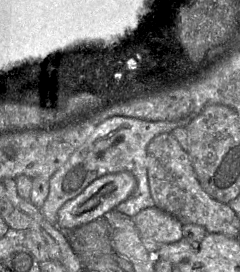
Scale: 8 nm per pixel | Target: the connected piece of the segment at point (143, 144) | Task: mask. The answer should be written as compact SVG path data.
M189 116L176 121L113 117L97 126L85 143L49 179L49 194L41 208L45 219L56 225L58 211L62 206L77 197L96 179L118 172L131 173L136 179L136 188L129 198L117 205L116 211L134 217L146 208L156 207L148 184L147 146L156 136L171 133L176 128L186 127L190 122Z

